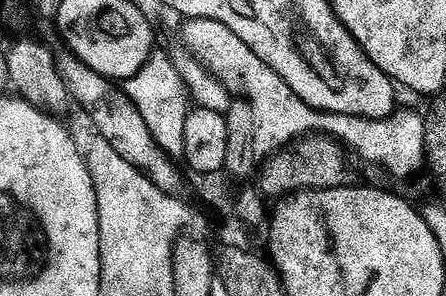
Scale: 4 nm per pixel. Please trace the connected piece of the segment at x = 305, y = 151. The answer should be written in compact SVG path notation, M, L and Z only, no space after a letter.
M307 134L285 145L273 156L267 156L257 169L257 191L263 197L282 198L287 193L305 192L312 188L340 188L351 183L350 172L346 169L348 152L333 136Z

